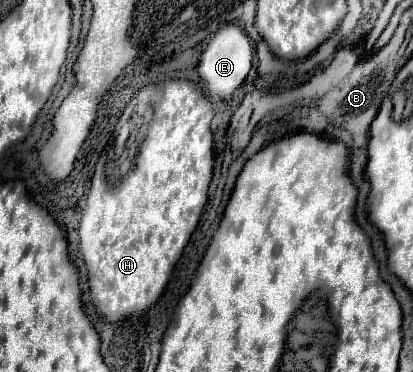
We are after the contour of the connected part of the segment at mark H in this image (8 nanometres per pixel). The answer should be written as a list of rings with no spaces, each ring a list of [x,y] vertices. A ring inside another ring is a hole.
[[[166,80],[166,82],[144,88],[140,94],[134,96],[134,100],[130,104],[150,104],[152,118],[148,120],[148,130],[144,134],[144,140],[140,142],[136,154],[128,148],[128,142],[112,142],[110,148],[104,148],[100,160],[96,162],[96,170],[94,170],[92,184],[90,184],[90,194],[88,194],[86,208],[84,208],[84,214],[82,214],[82,220],[80,220],[80,254],[82,254],[82,260],[84,260],[86,270],[88,270],[90,300],[96,306],[96,310],[104,318],[108,318],[110,322],[122,320],[122,318],[132,316],[132,314],[146,312],[160,298],[160,294],[164,292],[164,288],[166,288],[166,284],[170,280],[170,274],[172,274],[176,262],[180,260],[182,250],[188,244],[192,232],[196,230],[196,226],[200,222],[200,216],[204,212],[204,206],[208,202],[208,186],[210,186],[210,180],[212,180],[212,162],[214,162],[214,156],[212,156],[212,130],[210,130],[210,120],[214,116],[214,110],[212,110],[210,100],[198,88],[198,84],[194,84],[190,80]],[[130,152],[132,152],[132,158],[134,158],[132,164],[128,162]]]

